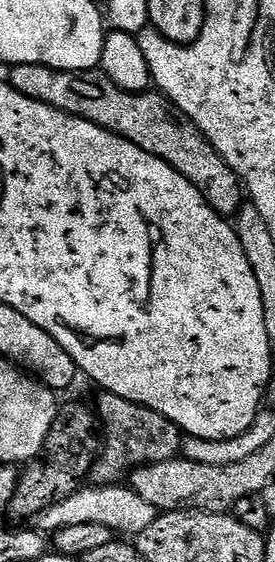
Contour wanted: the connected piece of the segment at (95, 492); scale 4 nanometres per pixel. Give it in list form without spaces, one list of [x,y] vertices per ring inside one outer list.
[[[91,485],[89,488],[77,490],[72,496],[68,496],[68,500],[60,500],[60,504],[51,504],[40,515],[40,522],[43,522],[41,525],[50,532],[68,528],[68,524],[104,524],[106,528],[119,535],[137,536],[140,532],[144,532],[144,528],[148,528],[148,524],[152,524],[158,518],[159,513],[158,509],[148,504],[148,500],[144,500],[144,496],[130,489],[129,485]]]

